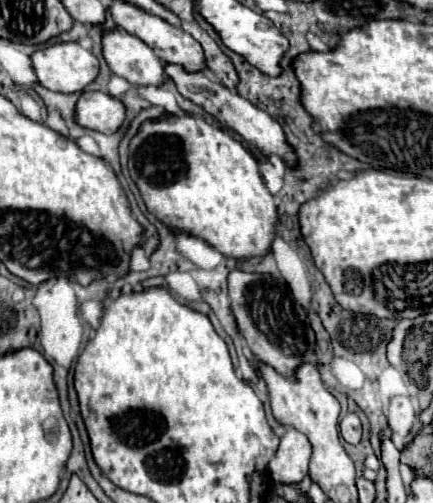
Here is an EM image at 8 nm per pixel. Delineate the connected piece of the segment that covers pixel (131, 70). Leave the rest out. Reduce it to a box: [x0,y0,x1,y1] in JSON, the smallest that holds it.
[103,30,165,86]

